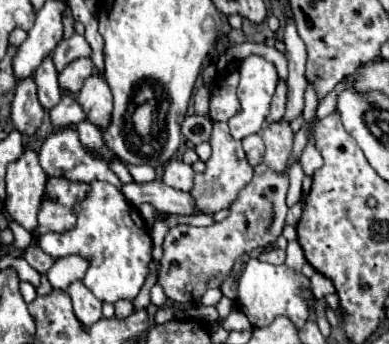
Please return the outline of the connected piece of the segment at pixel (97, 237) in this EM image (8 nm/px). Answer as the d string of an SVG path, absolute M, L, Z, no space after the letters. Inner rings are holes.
M95 181L91 183L89 193L73 205L73 213L77 217L77 225L73 229L41 235L37 245L53 259L69 255L87 259L89 269L83 281L97 299L109 303L119 299L133 301L143 287L145 277L149 275L147 265L151 261L151 237L145 229L145 219L141 217L139 209L131 207L131 203L127 203L121 191L111 183Z

